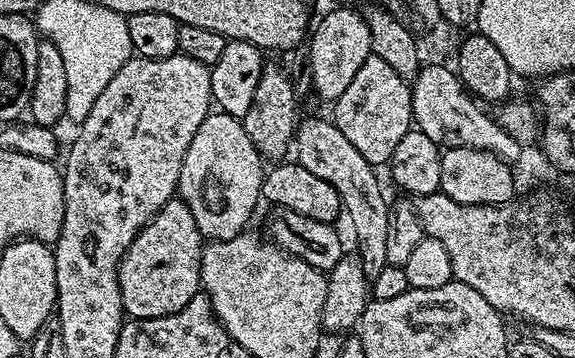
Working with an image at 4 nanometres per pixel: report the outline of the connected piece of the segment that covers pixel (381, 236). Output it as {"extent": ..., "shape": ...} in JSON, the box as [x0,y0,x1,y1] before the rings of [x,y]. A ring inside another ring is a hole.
{"extent":[295,118,391,282],"shape":[[[327,118],[307,121],[304,119],[298,125],[295,135],[295,160],[301,167],[306,168],[307,172],[326,180],[339,192],[342,211],[355,234],[355,252],[363,264],[364,275],[371,282],[388,265],[387,229],[391,209],[379,184],[376,169],[356,151],[351,140],[339,131],[336,123]]]}

